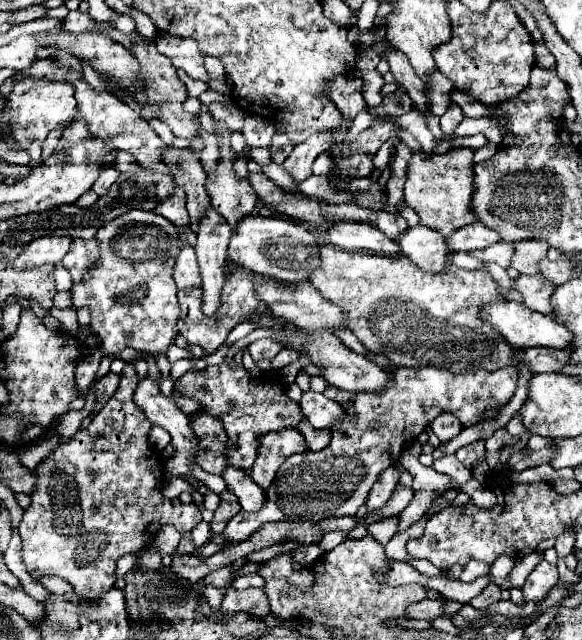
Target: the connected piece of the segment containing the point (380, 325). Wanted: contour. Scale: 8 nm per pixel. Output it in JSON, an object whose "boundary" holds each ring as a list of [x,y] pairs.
{"boundary":[[[321,246],[319,250],[321,264],[311,272],[309,280],[319,290],[319,294],[339,306],[349,318],[349,330],[363,342],[371,352],[383,352],[391,362],[399,366],[437,366],[451,372],[463,372],[473,368],[499,370],[509,366],[511,356],[517,350],[511,350],[499,334],[487,322],[481,322],[477,310],[481,304],[503,300],[497,294],[497,284],[483,270],[461,270],[457,266],[447,266],[443,272],[425,272],[417,266],[411,266],[407,258],[383,256],[369,252],[347,252],[337,250],[335,246]]]}

